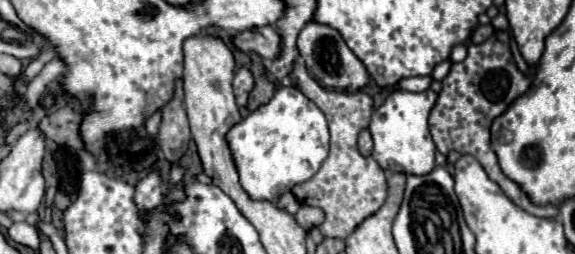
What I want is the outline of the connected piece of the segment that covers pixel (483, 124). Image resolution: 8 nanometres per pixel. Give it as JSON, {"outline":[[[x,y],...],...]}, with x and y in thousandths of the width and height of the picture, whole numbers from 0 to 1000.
{"outline":[[[859,126],[842,173],[817,173],[814,181],[814,220],[807,244],[786,252],[783,291],[769,315],[769,354],[762,378],[758,417],[748,441],[748,520],[751,520],[751,551],[762,583],[762,598],[779,606],[783,591],[793,591],[800,606],[817,606],[824,614],[838,661],[845,669],[845,685],[883,764],[883,780],[890,780],[890,795],[897,795],[904,819],[911,819],[915,835],[929,843],[929,850],[943,850],[943,858],[963,858],[970,843],[970,811],[963,803],[946,803],[936,811],[922,787],[922,772],[904,740],[904,724],[897,724],[894,709],[887,709],[866,646],[863,598],[852,575],[852,496],[856,480],[873,457],[887,409],[911,378],[922,346],[922,315],[901,276],[887,181],[883,181],[883,126]]]}

